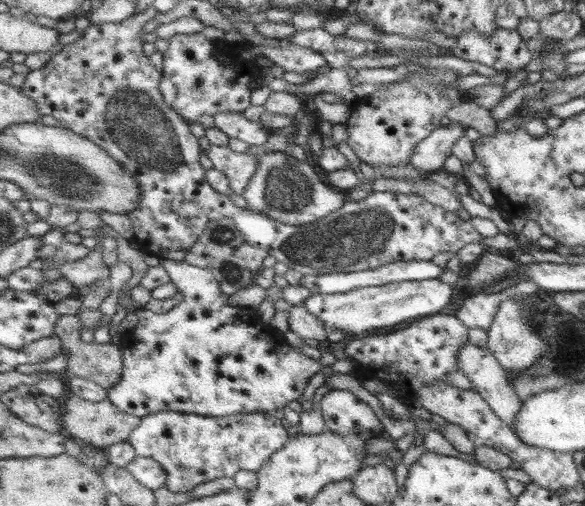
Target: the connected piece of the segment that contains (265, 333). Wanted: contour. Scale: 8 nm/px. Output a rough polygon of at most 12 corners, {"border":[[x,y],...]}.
{"border":[[161,259],[184,300],[139,310],[109,399],[225,417],[300,401],[323,363]]}

